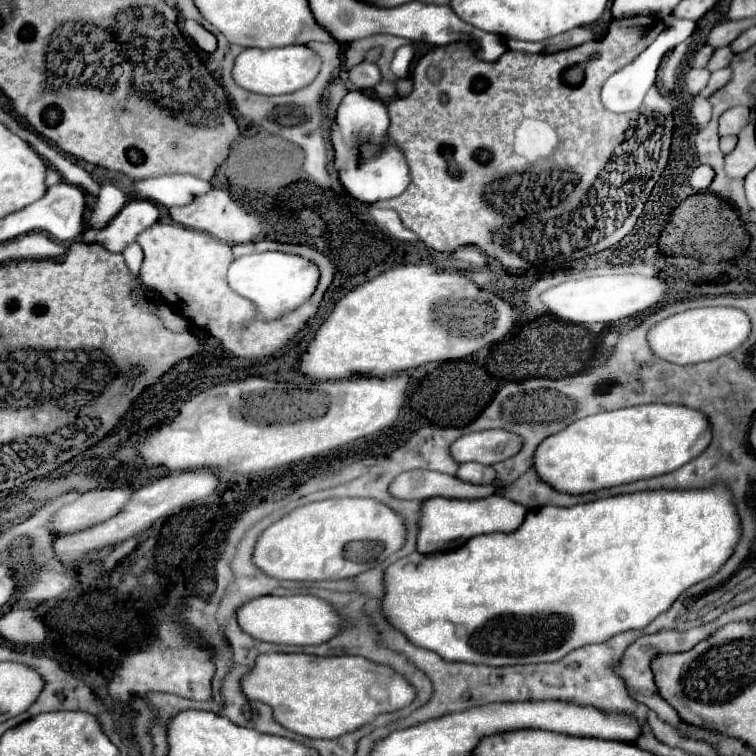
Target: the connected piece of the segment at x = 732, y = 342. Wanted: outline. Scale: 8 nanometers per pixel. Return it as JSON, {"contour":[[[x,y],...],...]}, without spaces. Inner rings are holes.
{"contour":[[[702,307],[676,313],[660,323],[656,323],[648,331],[650,349],[664,361],[688,365],[688,363],[702,363],[714,361],[718,357],[730,355],[736,351],[752,333],[750,317],[736,307]]]}

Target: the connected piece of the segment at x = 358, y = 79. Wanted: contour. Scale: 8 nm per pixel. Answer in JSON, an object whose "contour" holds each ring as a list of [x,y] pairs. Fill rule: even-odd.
{"contour":[[[360,63],[350,69],[348,79],[360,89],[372,89],[382,81],[382,73],[374,63]]]}

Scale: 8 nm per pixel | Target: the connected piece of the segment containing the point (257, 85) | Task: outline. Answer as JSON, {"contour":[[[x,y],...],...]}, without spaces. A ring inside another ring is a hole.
{"contour":[[[288,45],[278,49],[244,49],[234,63],[232,77],[234,81],[254,93],[262,95],[284,95],[294,93],[310,85],[320,71],[320,57],[306,45]]]}

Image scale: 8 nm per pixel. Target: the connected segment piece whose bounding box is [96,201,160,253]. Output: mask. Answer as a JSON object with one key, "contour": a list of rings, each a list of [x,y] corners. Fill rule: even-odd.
{"contour":[[[132,201],[128,203],[122,213],[118,213],[110,225],[99,231],[96,242],[109,251],[121,253],[124,245],[132,243],[136,239],[136,233],[148,229],[158,221],[158,205],[152,201]]]}

